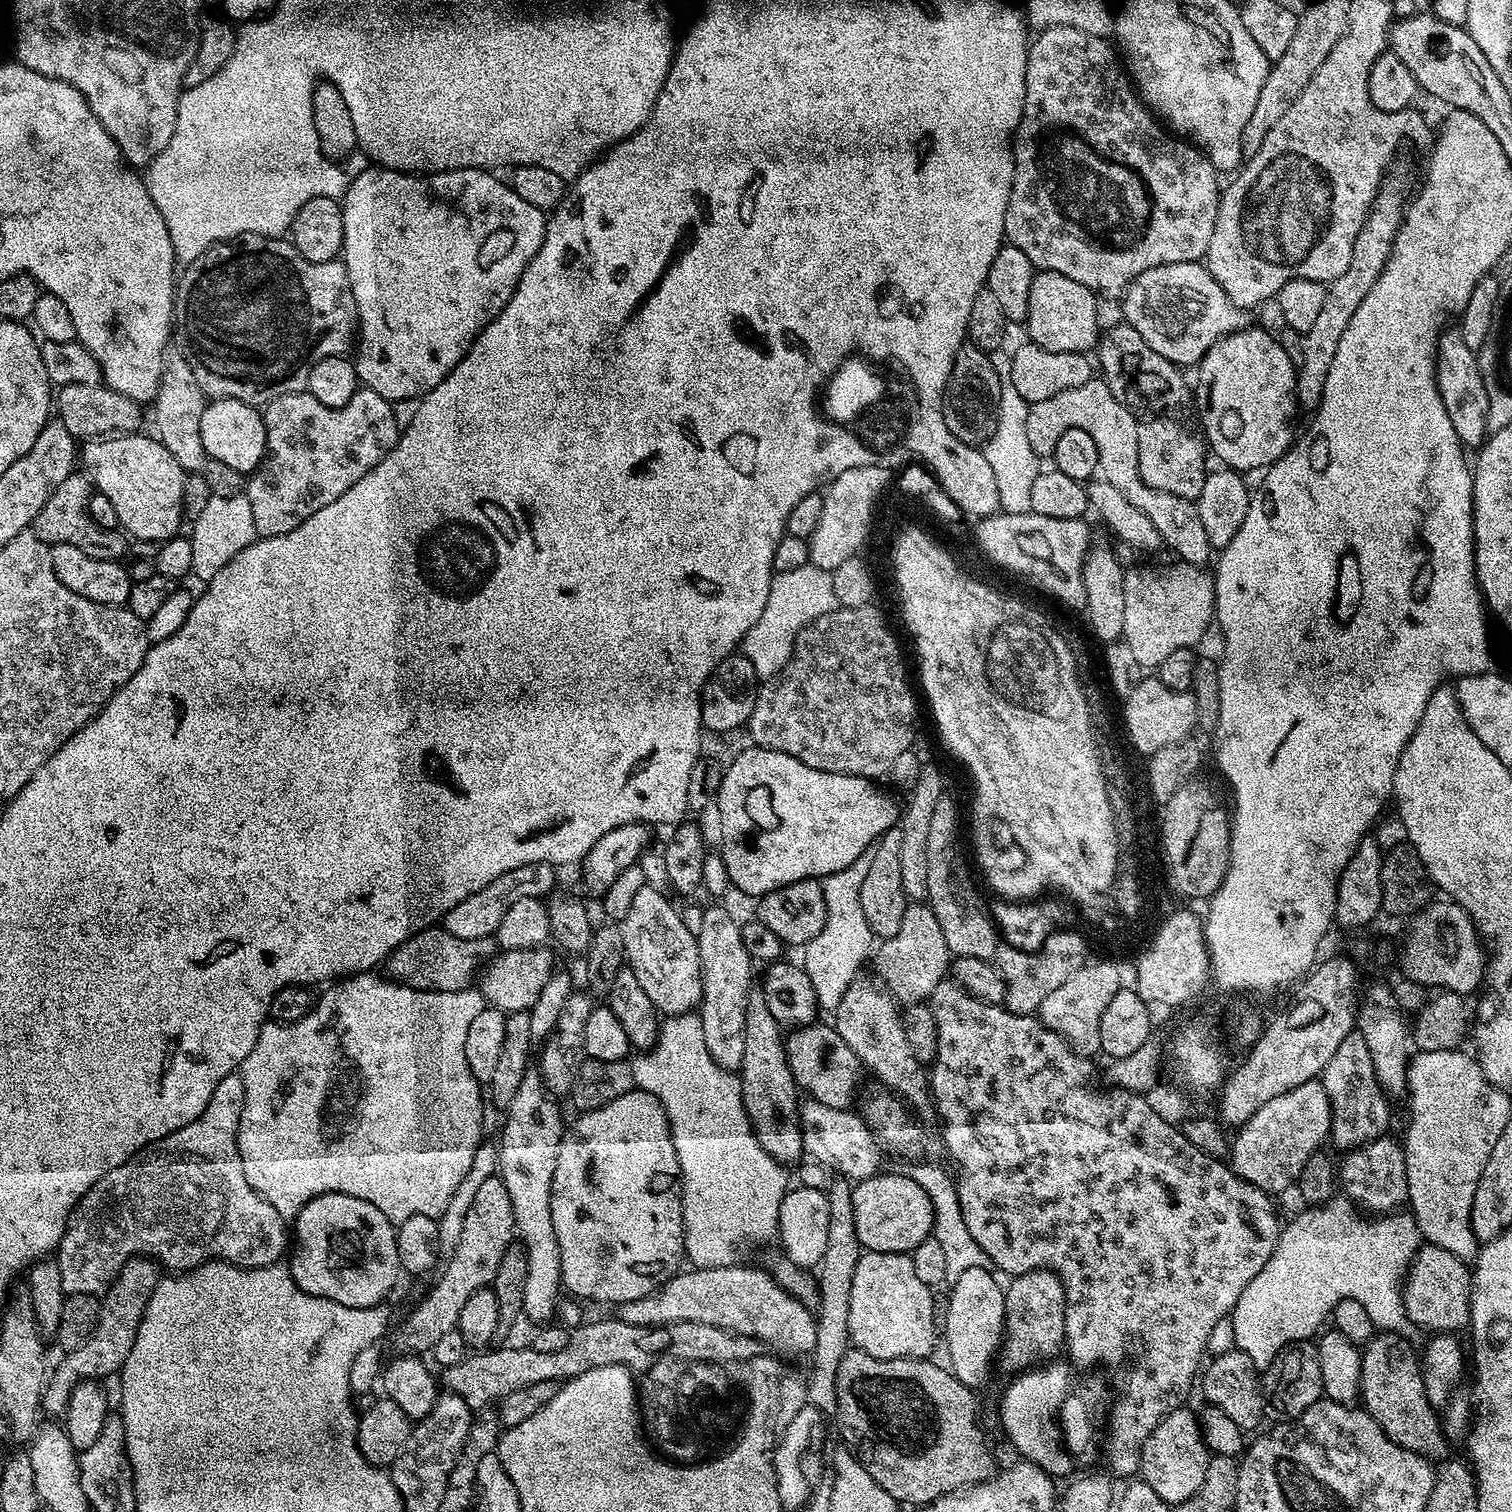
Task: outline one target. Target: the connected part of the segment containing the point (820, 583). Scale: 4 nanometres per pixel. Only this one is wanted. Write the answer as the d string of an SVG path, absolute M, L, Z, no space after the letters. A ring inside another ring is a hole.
M809 562L804 568L777 572L772 577L770 598L758 617L758 622L750 626L742 641L742 654L750 658L757 677L767 678L778 674L794 650L798 634L810 622L830 614L838 607L834 594L834 578L830 572Z

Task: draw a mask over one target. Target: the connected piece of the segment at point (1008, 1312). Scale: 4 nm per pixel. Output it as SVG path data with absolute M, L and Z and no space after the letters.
M1047 1270L1023 1272L1021 1276L1011 1277L1004 1288L1004 1334L998 1349L998 1366L1004 1370L1012 1368L1031 1369L1037 1363L1048 1362L1056 1351L1065 1347L1064 1343L1064 1287L1060 1277Z

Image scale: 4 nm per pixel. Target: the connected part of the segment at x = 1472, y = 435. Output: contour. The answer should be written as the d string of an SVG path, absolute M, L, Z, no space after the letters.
M1445 330L1440 334L1440 343L1436 345L1436 385L1442 406L1446 406L1450 422L1454 422L1454 434L1458 434L1465 449L1479 449L1490 436L1490 398L1486 394L1486 382L1482 382L1477 353L1472 352L1466 342L1462 342L1462 334L1458 330Z

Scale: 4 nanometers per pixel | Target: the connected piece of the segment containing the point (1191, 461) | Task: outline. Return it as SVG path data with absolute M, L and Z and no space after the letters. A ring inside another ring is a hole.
M1157 414L1151 418L1141 419L1138 423L1138 470L1142 482L1154 490L1162 490L1174 494L1183 500L1195 500L1202 494L1202 486L1206 475L1204 468L1204 452L1206 456L1206 444L1199 435L1195 436L1190 429L1178 421L1172 420L1171 415Z

